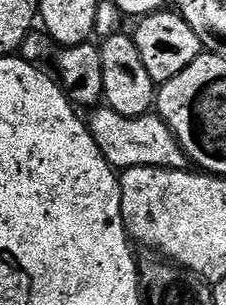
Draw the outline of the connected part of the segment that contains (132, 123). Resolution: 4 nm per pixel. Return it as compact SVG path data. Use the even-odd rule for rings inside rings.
M103 104L90 111L89 129L97 148L101 148L104 160L116 171L148 166L162 170L188 169L189 159L181 144L175 139L174 132L166 122L154 113L148 112L141 118L121 116L110 106ZM92 113L92 114L91 114Z

